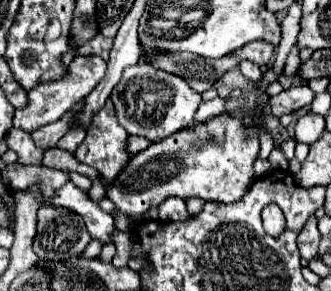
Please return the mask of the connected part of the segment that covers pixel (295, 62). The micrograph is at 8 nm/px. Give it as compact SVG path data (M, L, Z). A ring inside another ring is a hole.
M293 47L291 53L289 53L289 57L287 57L287 63L285 63L283 75L287 75L287 77L295 75L295 73L297 73L297 67L299 67L299 53L297 53L297 49Z

